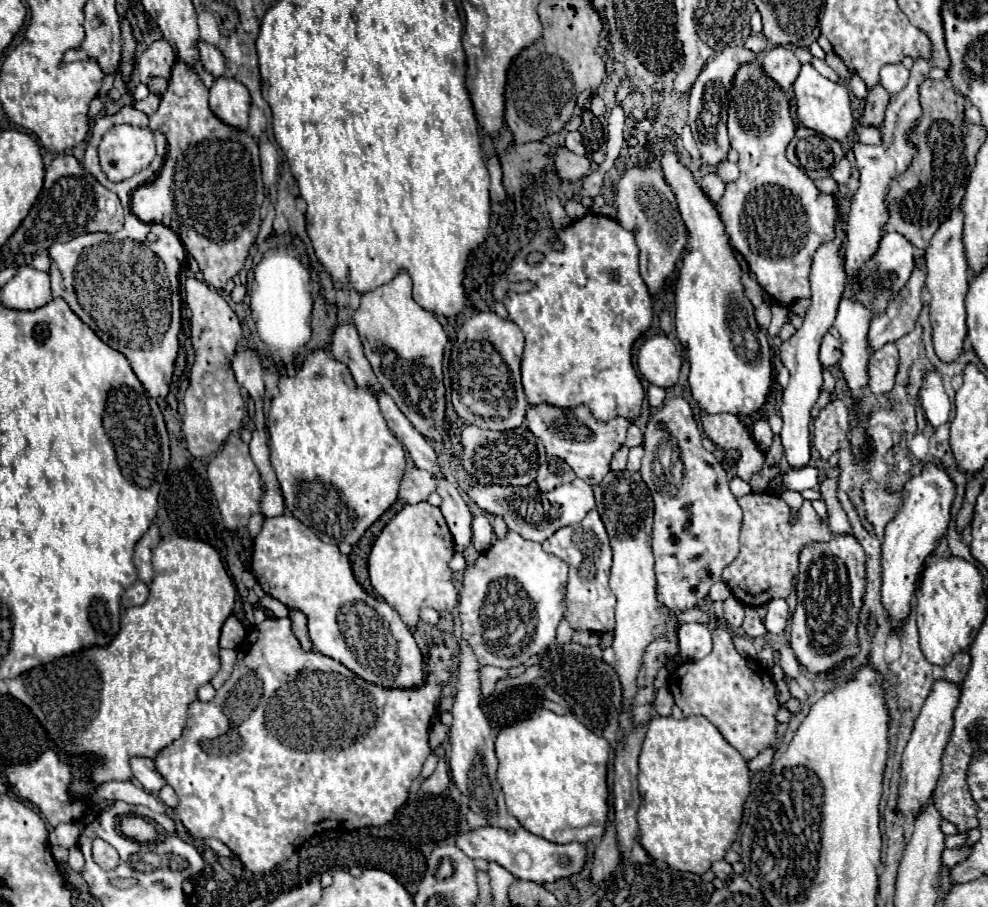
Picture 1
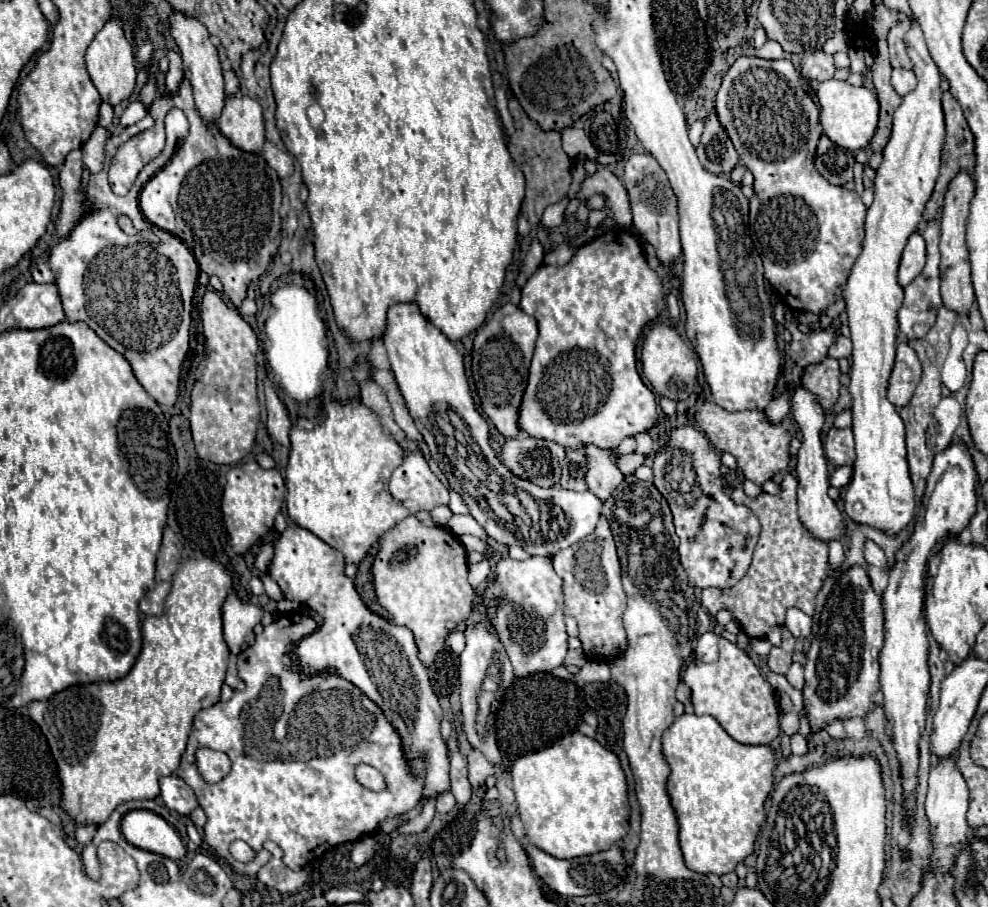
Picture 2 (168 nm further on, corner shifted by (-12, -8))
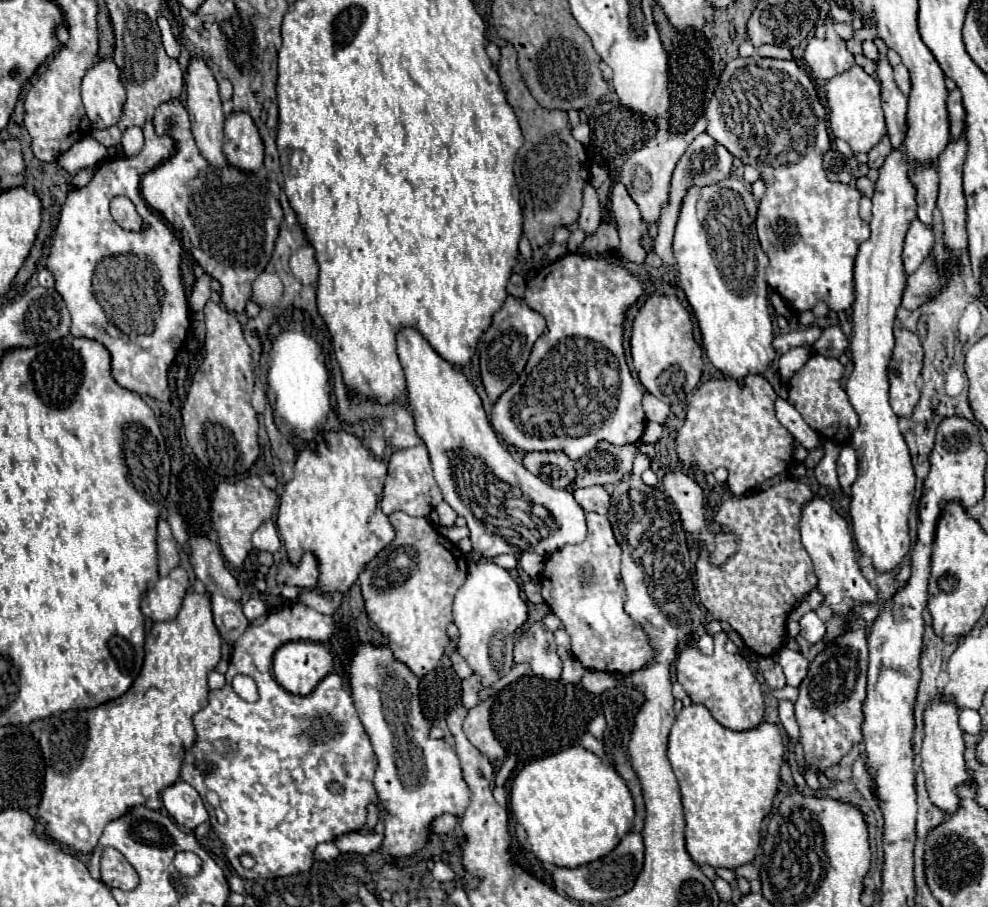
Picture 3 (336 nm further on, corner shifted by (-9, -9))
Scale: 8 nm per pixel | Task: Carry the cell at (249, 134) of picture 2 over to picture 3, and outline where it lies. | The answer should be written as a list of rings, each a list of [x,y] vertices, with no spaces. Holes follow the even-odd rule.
[[[233,112],[225,120],[223,154],[227,162],[241,172],[257,172],[263,166],[263,142],[245,112]]]

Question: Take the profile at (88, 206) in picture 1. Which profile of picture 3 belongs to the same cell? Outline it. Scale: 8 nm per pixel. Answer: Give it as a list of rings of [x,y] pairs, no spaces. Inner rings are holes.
[[[87,134],[79,142],[75,142],[67,152],[59,156],[59,166],[63,166],[71,176],[75,176],[79,170],[95,170],[99,164],[107,160],[107,148],[93,138],[93,134]]]

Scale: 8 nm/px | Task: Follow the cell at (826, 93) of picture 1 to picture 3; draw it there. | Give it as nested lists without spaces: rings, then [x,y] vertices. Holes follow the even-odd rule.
[[[853,66],[849,74],[839,74],[827,84],[829,122],[835,138],[845,140],[855,154],[869,152],[885,136],[885,118],[881,108],[881,84],[865,74],[861,66]]]

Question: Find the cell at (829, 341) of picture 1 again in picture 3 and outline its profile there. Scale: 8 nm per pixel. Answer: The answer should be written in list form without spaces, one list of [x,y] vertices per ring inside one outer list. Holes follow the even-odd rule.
[[[837,324],[825,328],[821,338],[813,344],[813,348],[821,356],[831,356],[831,358],[839,358],[845,352],[847,346],[849,346],[849,340],[847,340],[847,336],[841,332],[841,328]]]

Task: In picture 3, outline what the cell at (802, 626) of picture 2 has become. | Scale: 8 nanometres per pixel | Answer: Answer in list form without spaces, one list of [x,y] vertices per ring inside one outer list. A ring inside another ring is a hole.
[[[813,610],[807,612],[807,614],[803,614],[803,618],[799,620],[799,624],[801,624],[801,636],[807,642],[817,644],[817,642],[823,640],[823,636],[825,636],[825,622],[819,620],[819,616]]]

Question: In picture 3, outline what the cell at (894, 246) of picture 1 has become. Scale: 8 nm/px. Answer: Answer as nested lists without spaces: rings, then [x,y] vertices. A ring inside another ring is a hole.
[[[913,220],[907,236],[905,236],[905,248],[903,248],[903,264],[905,272],[911,274],[917,270],[917,266],[931,254],[935,246],[935,234],[929,224],[923,224],[921,220]]]

